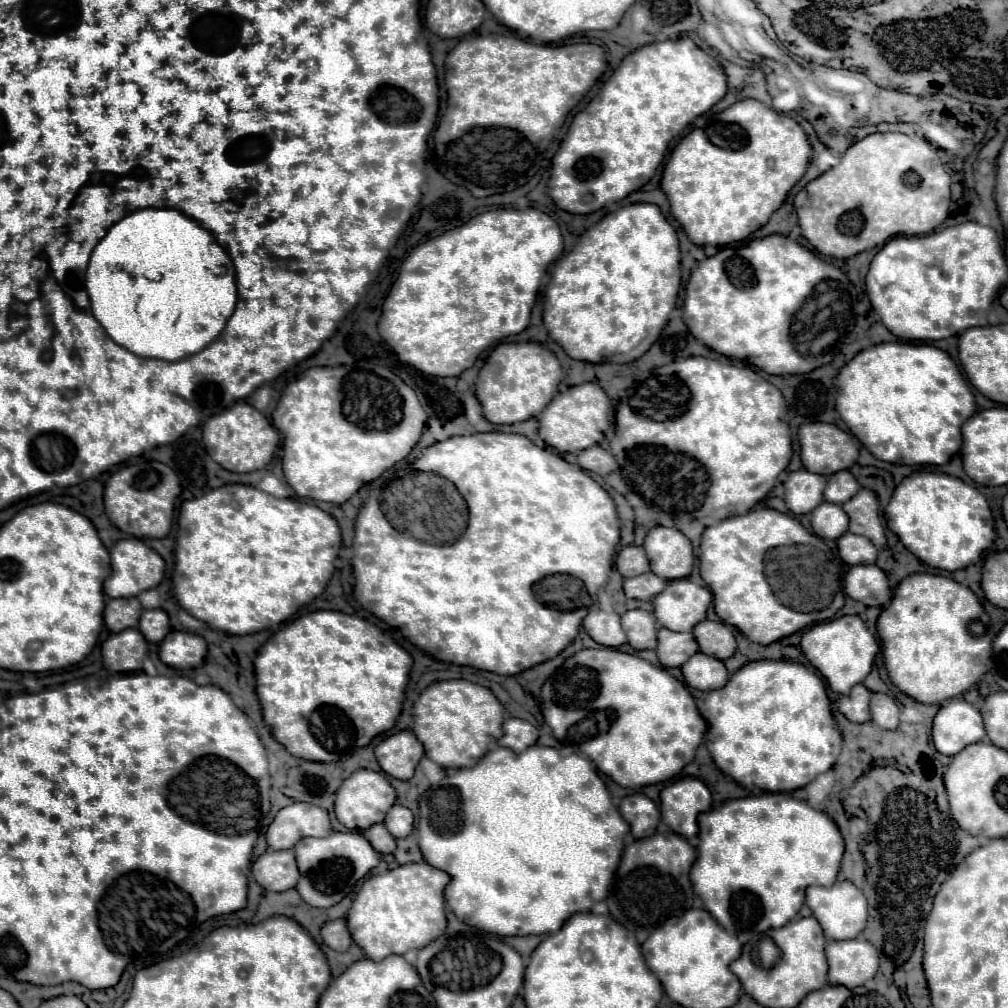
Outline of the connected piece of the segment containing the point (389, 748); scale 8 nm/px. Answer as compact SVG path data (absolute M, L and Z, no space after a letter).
M402 730L382 740L376 746L374 754L380 768L388 776L398 778L398 780L410 780L414 776L416 764L424 756L424 748L412 732Z

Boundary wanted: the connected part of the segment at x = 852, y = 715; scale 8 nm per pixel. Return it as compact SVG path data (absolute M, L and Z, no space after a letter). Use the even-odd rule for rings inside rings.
M856 684L856 688L852 688L852 692L848 696L842 696L838 700L838 710L854 724L864 724L870 722L870 710L868 710L868 702L870 702L870 690L864 684Z

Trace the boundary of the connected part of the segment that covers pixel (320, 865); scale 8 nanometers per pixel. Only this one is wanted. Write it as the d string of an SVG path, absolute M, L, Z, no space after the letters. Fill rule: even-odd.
M332 832L326 838L304 838L294 846L300 882L296 886L304 902L316 908L330 908L350 894L360 878L378 866L380 854L368 844L360 832Z

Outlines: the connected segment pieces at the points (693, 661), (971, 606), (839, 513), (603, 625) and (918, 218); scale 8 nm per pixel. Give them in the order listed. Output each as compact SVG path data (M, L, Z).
M696 652L688 662L682 664L686 684L698 690L718 690L728 682L728 670L722 660Z
M910 574L878 618L884 664L890 680L922 704L940 704L968 692L986 672L994 632L976 594L946 576Z
M822 502L812 512L812 531L820 538L836 540L848 530L848 516L838 504Z
M590 610L584 618L584 630L592 640L596 640L602 646L616 648L626 642L626 634L620 626L620 616L616 612Z
M876 132L852 144L840 158L840 164L806 184L794 198L802 236L824 256L846 260L864 250L884 244L892 236L928 234L940 226L950 210L950 174L944 170L936 148L926 140L914 140L898 132Z

